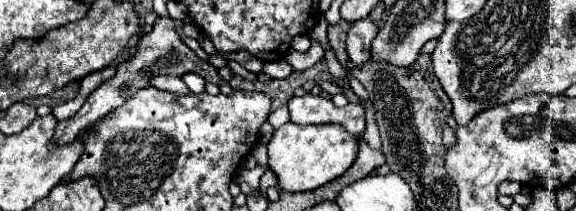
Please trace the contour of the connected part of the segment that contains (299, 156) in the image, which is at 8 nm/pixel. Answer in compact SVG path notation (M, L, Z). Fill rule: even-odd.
M281 125L269 141L269 167L285 191L313 191L345 173L357 159L359 139L353 139L341 125Z

